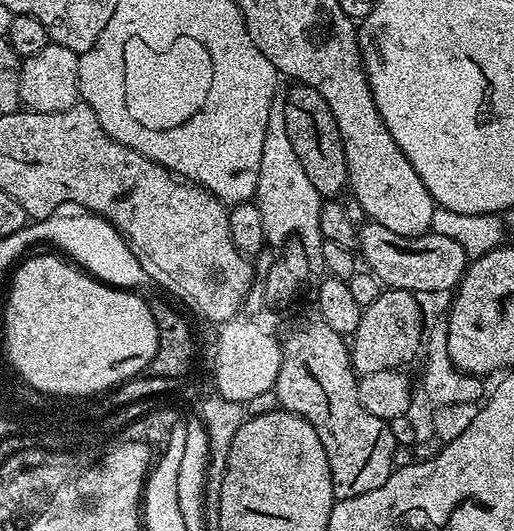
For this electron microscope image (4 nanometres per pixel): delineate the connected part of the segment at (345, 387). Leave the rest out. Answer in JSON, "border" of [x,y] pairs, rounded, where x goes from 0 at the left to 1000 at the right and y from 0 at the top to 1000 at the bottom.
{"border":[[[625,601],[613,605],[580,605],[556,627],[556,637],[547,637],[549,684],[545,687],[543,704],[537,706],[535,721],[529,731],[531,744],[541,746],[541,755],[551,772],[560,778],[574,778],[578,785],[589,785],[595,795],[615,812],[615,819],[623,827],[623,834],[630,842],[634,861],[642,868],[642,898],[650,904],[650,932],[660,944],[691,936],[693,932],[708,932],[716,925],[732,925],[732,917],[739,917],[759,900],[761,891],[770,881],[770,866],[767,868],[767,846],[770,847],[770,832],[759,810],[759,795],[743,793],[732,782],[724,782],[716,774],[708,774],[708,766],[700,759],[700,744],[696,742],[696,710],[689,701],[689,687],[681,682],[681,659],[677,655],[675,637],[663,635],[658,620],[638,616],[638,608]]]}

